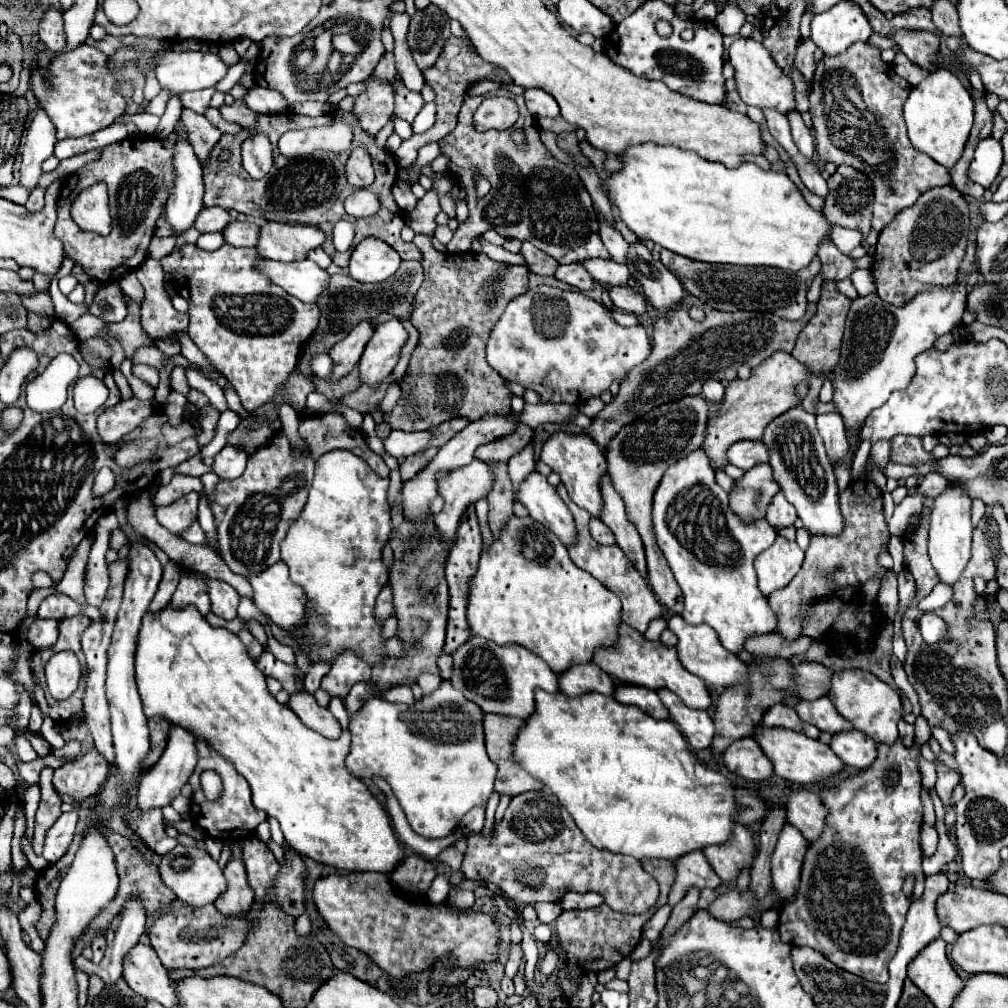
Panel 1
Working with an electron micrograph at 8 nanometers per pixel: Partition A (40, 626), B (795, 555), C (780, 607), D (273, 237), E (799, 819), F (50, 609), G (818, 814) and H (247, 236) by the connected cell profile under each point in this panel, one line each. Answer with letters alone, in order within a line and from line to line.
A
B
C
D
E G
F
H

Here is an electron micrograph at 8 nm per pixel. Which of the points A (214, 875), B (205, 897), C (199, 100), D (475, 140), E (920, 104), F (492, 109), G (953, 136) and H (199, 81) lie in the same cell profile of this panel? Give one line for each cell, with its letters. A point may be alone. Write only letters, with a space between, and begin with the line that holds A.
A B
C
D
E G
F
H

